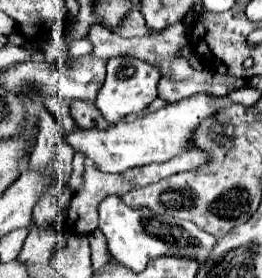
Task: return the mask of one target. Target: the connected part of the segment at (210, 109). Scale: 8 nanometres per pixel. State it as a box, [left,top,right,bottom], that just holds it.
[65,94,217,174]

